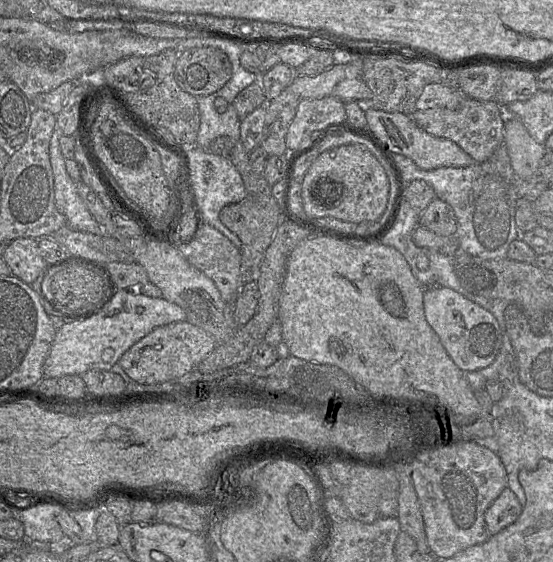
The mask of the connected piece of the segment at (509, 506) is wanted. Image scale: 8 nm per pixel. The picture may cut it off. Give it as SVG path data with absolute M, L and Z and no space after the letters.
M506 487L485 512L485 522L490 535L500 532L521 515L523 505L515 493Z

